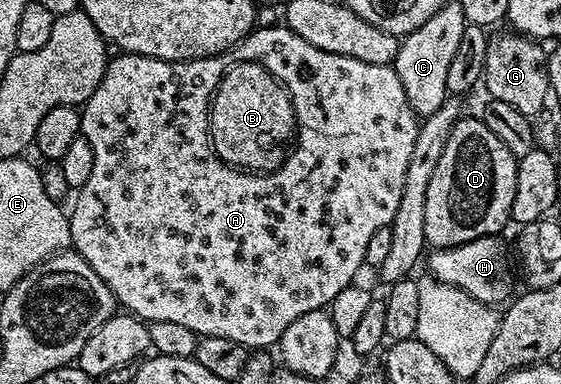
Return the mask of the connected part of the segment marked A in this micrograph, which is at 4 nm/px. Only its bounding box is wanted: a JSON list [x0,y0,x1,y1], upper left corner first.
[68,25,419,349]

